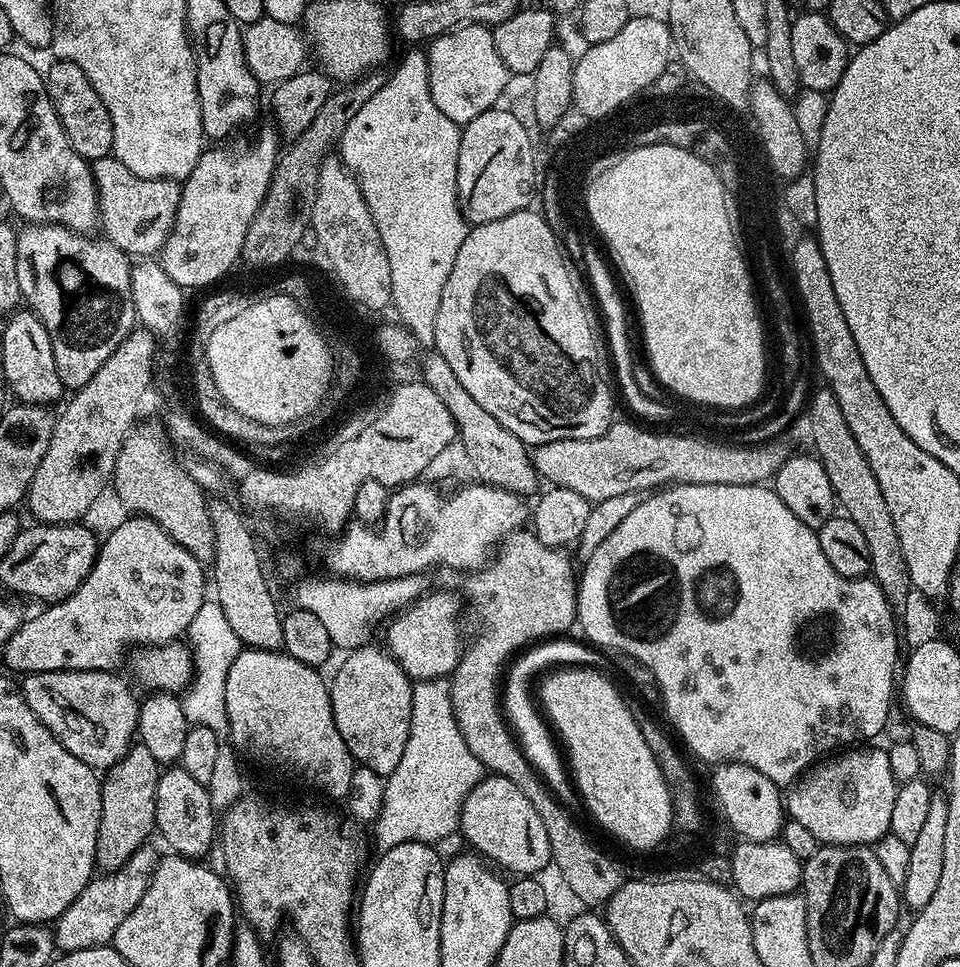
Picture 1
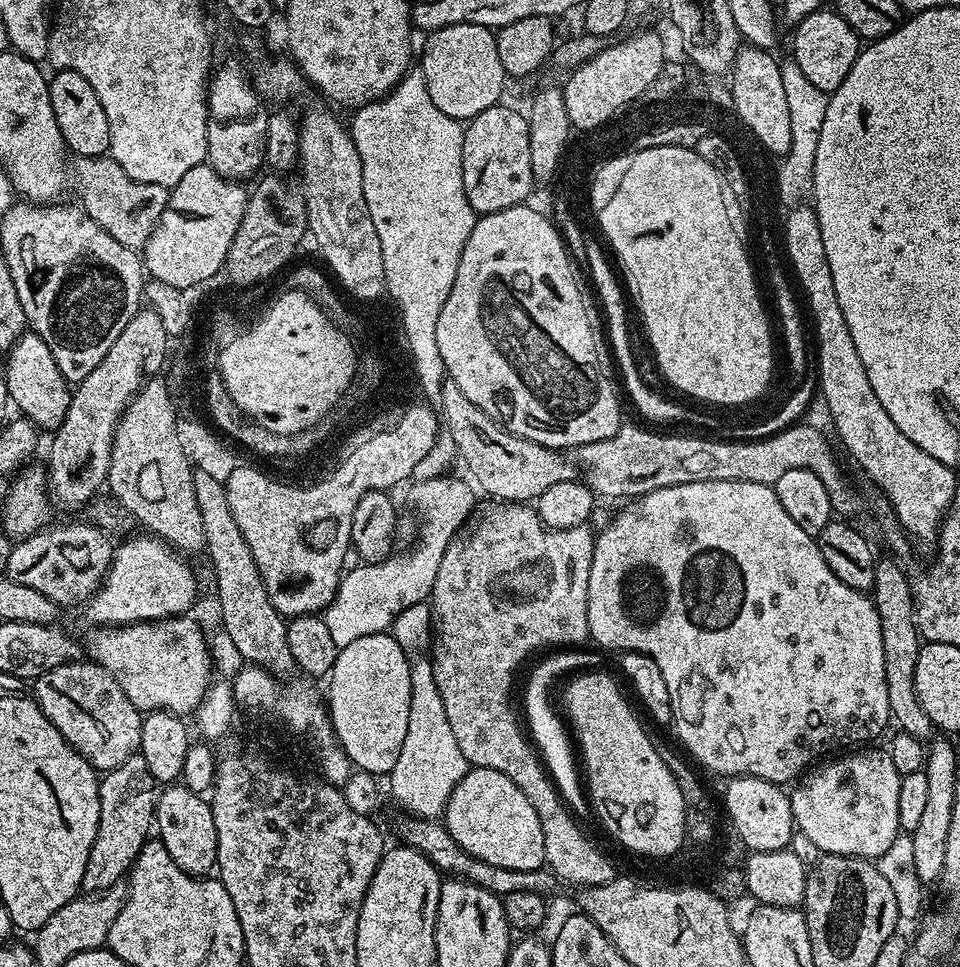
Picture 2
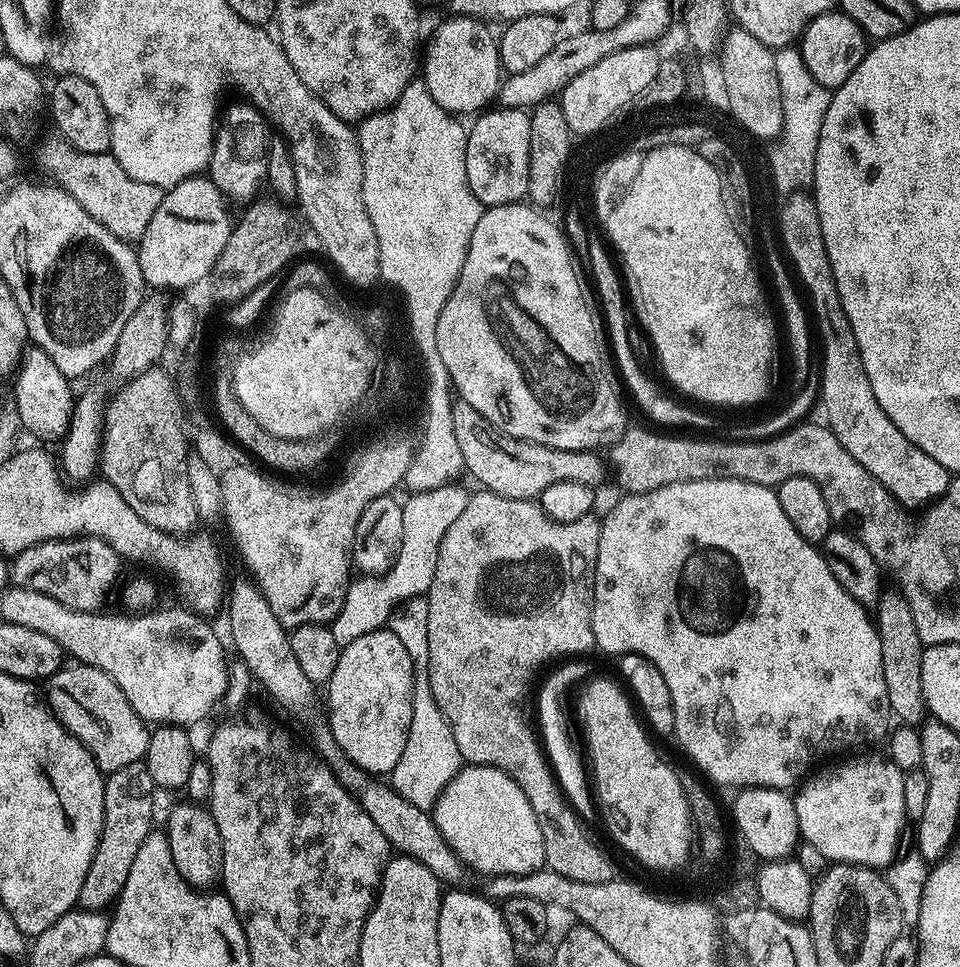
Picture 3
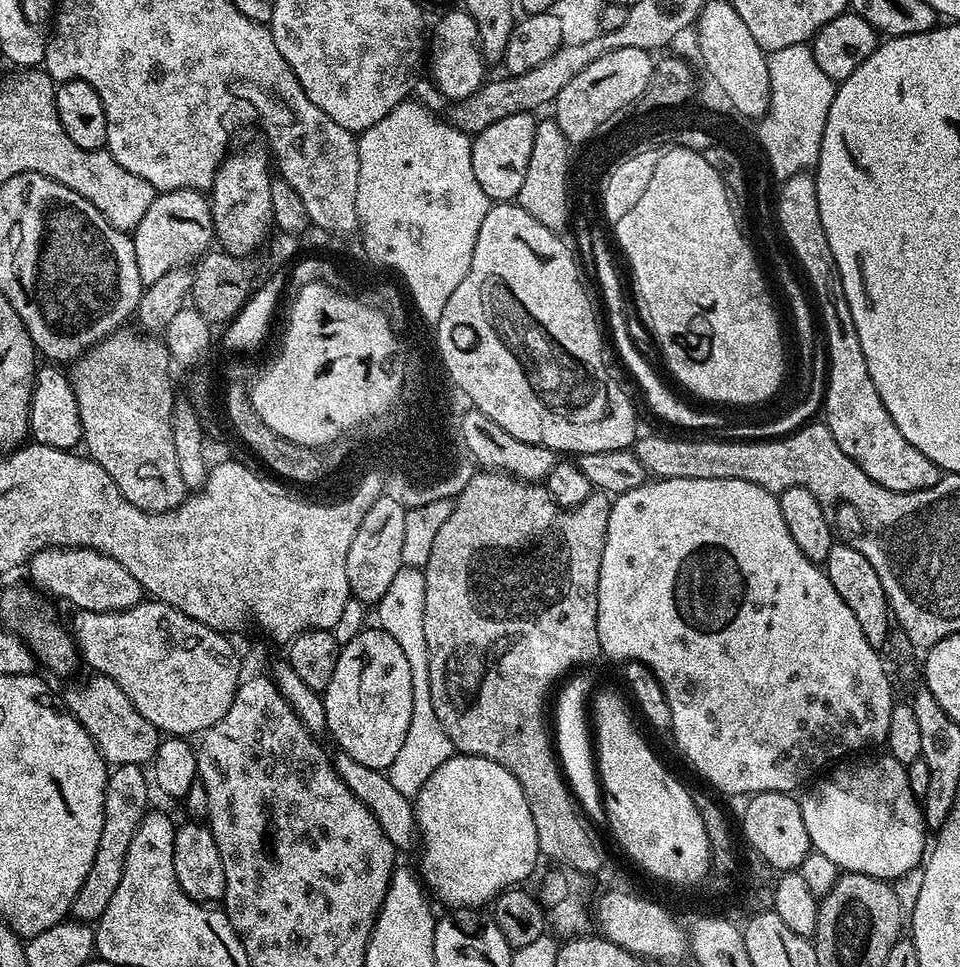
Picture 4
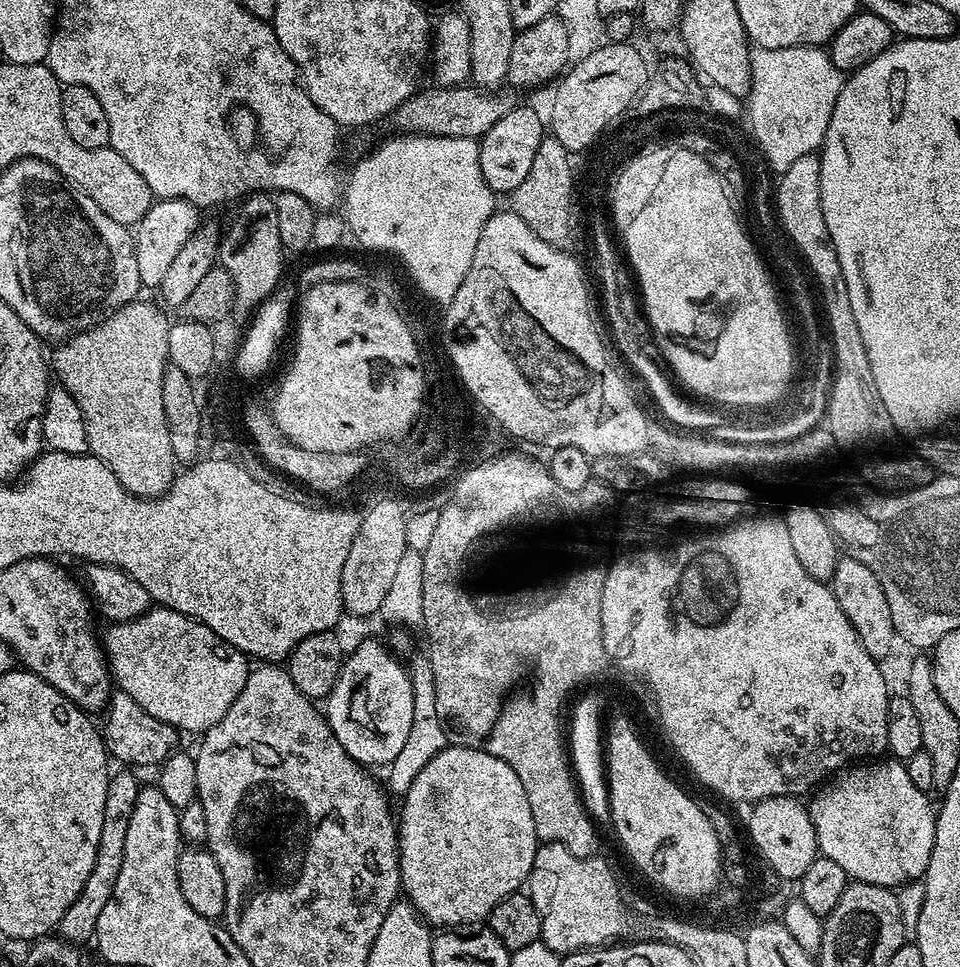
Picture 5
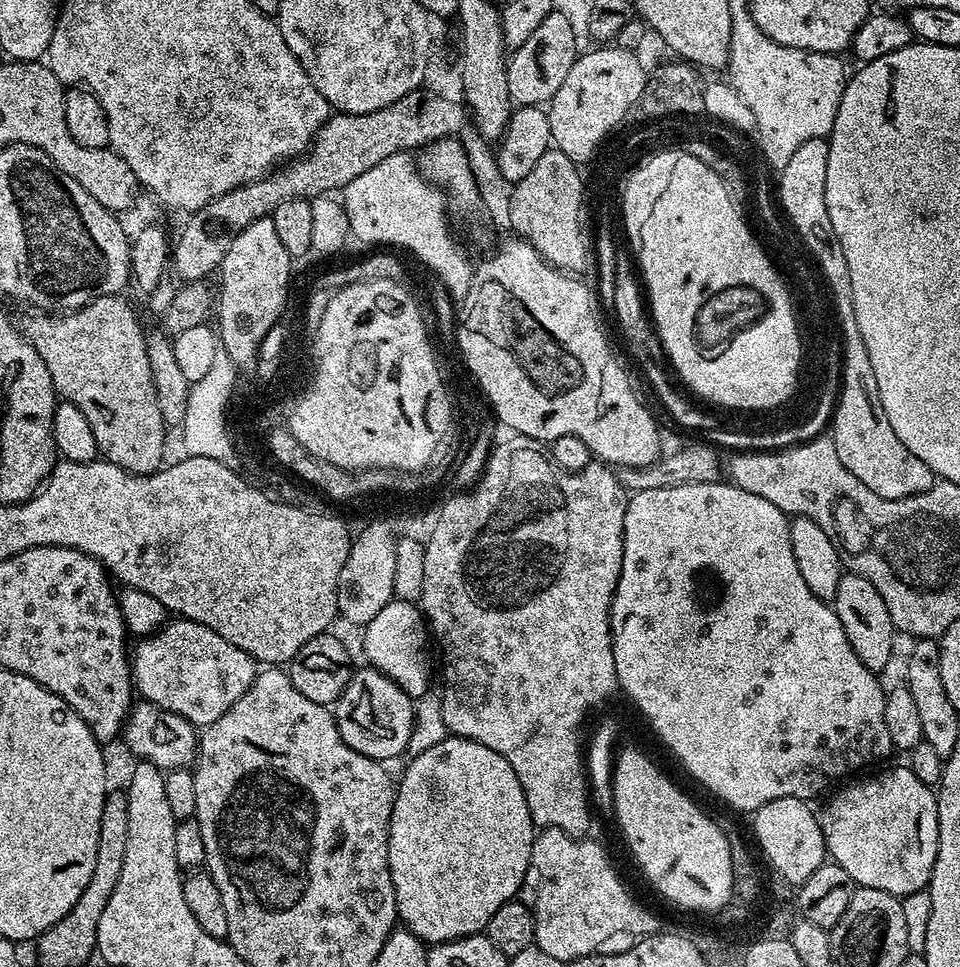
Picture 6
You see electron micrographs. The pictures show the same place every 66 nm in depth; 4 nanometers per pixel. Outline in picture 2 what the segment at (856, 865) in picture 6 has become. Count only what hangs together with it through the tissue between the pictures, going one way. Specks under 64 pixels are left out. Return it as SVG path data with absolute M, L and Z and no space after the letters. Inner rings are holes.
M852 750L832 758L837 760L824 762L829 764L821 763L817 772L809 771L795 785L797 788L791 789L793 825L806 834L822 854L861 856L875 861L886 854L890 842L901 835L898 822L900 772L894 770L887 751L864 751L868 750Z

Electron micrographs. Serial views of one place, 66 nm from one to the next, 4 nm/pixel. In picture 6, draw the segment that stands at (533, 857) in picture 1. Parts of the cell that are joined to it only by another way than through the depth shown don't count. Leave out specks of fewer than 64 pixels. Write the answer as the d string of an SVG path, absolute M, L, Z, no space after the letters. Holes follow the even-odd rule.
M450 734L442 742L438 742L438 746L430 746L430 750L422 750L422 754L411 757L407 762L408 769L405 770L404 777L398 780L396 801L392 804L392 817L388 827L388 865L396 895L396 914L399 923L428 946L445 944L451 940L461 940L463 936L483 933L491 916L503 904L511 901L524 885L524 875L530 862L534 839L534 825L530 818L530 810L526 806L526 794L510 762L506 762L502 754L490 750L490 746L482 746L461 736Z

